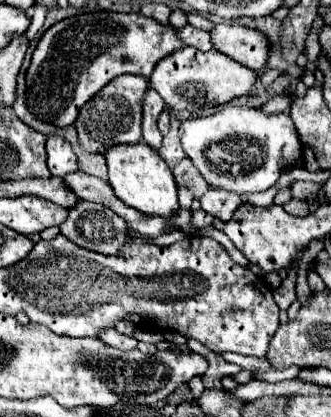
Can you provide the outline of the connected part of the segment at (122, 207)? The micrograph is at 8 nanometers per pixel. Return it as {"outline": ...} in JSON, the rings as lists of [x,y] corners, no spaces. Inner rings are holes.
{"outline":[[[74,172],[66,174],[64,182],[80,200],[92,200],[104,204],[126,222],[142,222],[144,218],[148,218],[146,214],[138,214],[138,210],[130,210],[130,206],[126,206],[124,202],[118,202],[118,198],[114,198],[114,190],[108,186],[106,180],[100,180],[96,176],[86,176],[84,172]]]}

